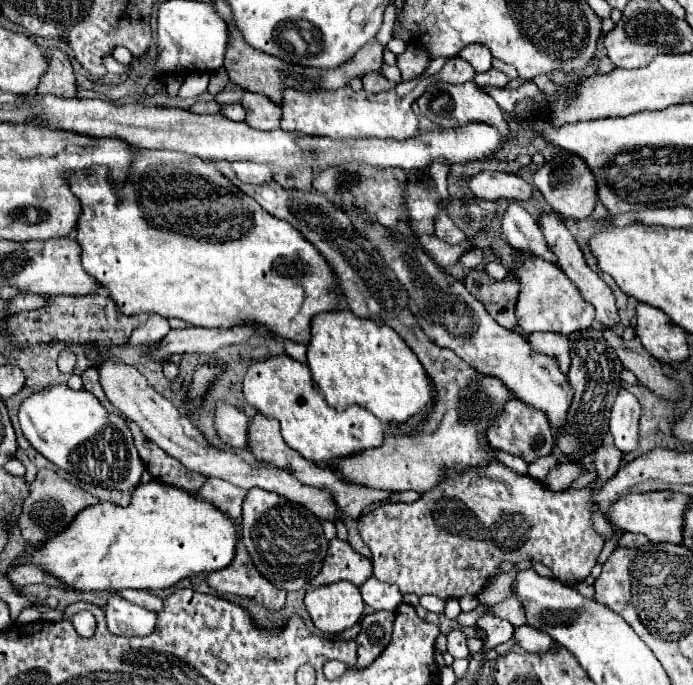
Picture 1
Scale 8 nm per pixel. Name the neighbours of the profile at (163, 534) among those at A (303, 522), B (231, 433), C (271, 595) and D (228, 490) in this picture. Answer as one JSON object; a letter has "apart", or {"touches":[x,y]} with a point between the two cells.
{"A":{"touches":[239,529]},"B":"apart","C":{"touches":[231,561]},"D":{"touches":[217,507]}}

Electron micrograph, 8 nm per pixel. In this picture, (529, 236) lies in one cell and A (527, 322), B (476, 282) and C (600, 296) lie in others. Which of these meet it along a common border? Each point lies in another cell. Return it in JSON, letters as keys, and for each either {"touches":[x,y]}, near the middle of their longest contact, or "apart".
{"A":{"touches":[540,258]},"B":"apart","C":{"touches":[549,245]}}

